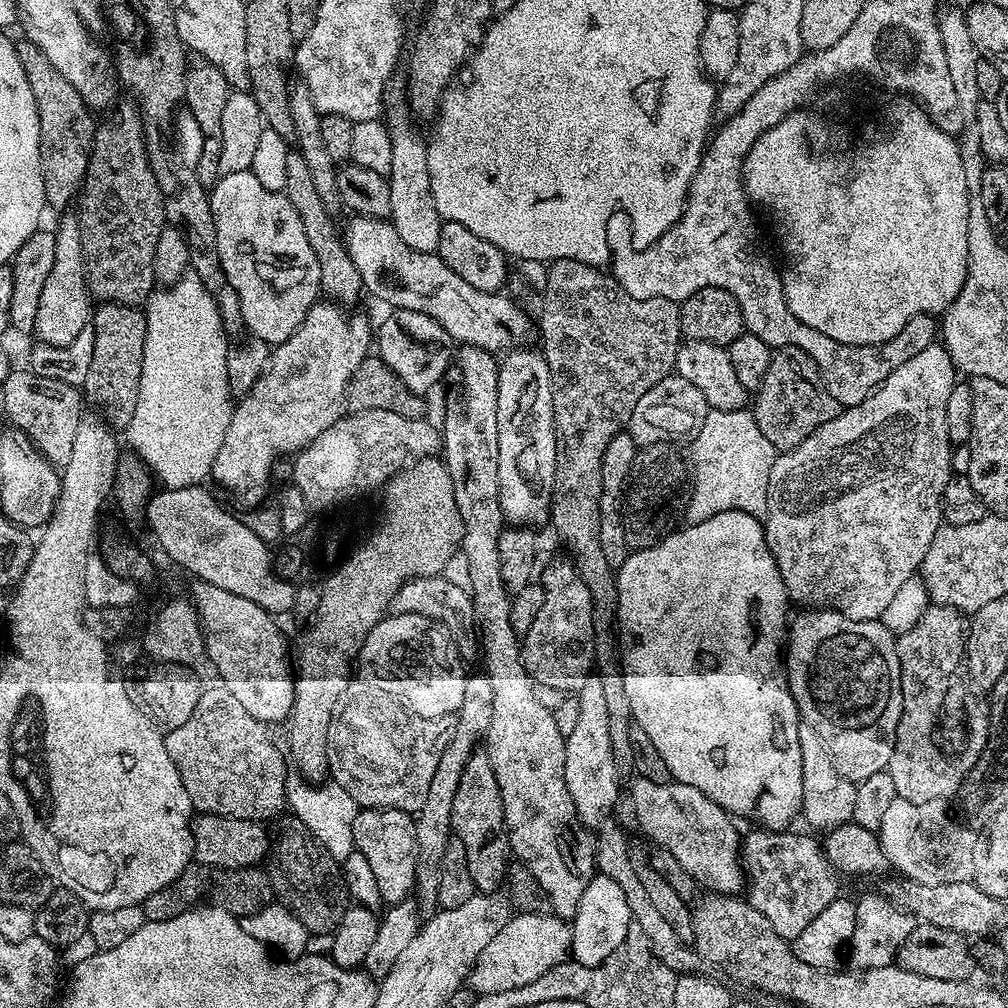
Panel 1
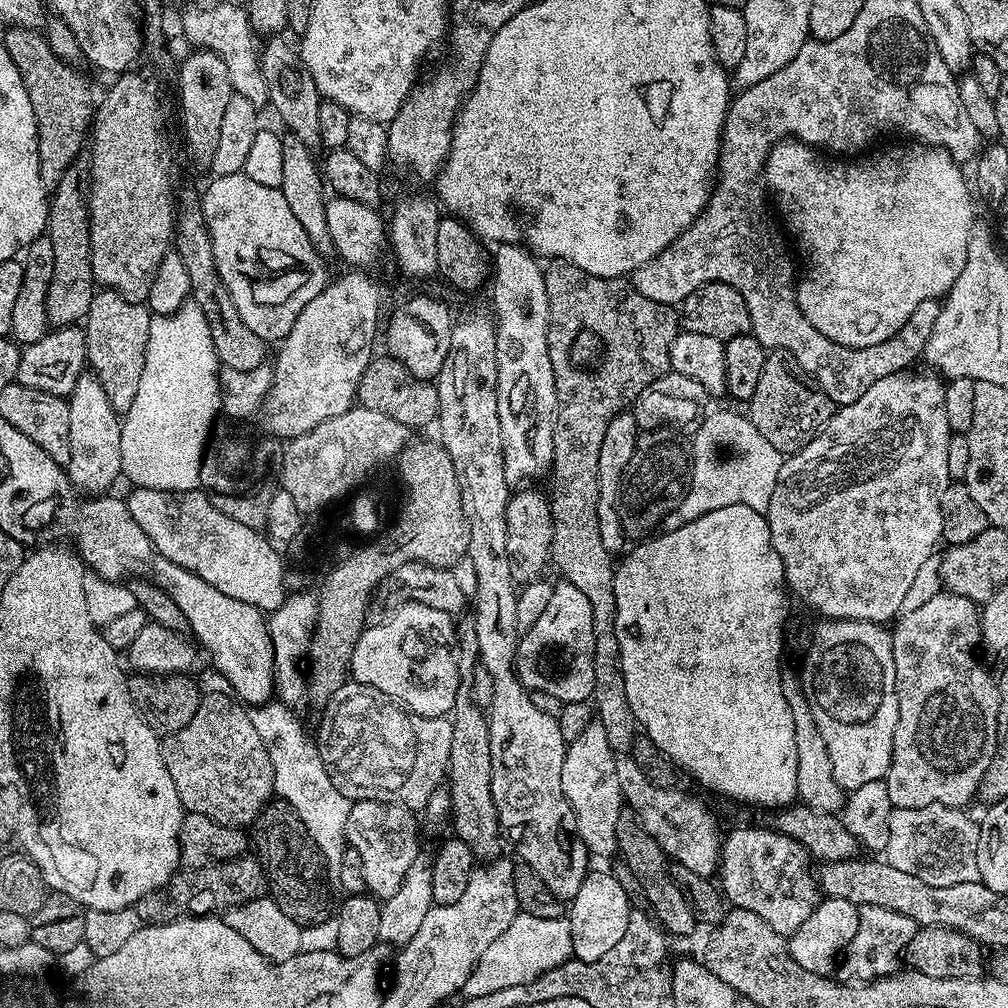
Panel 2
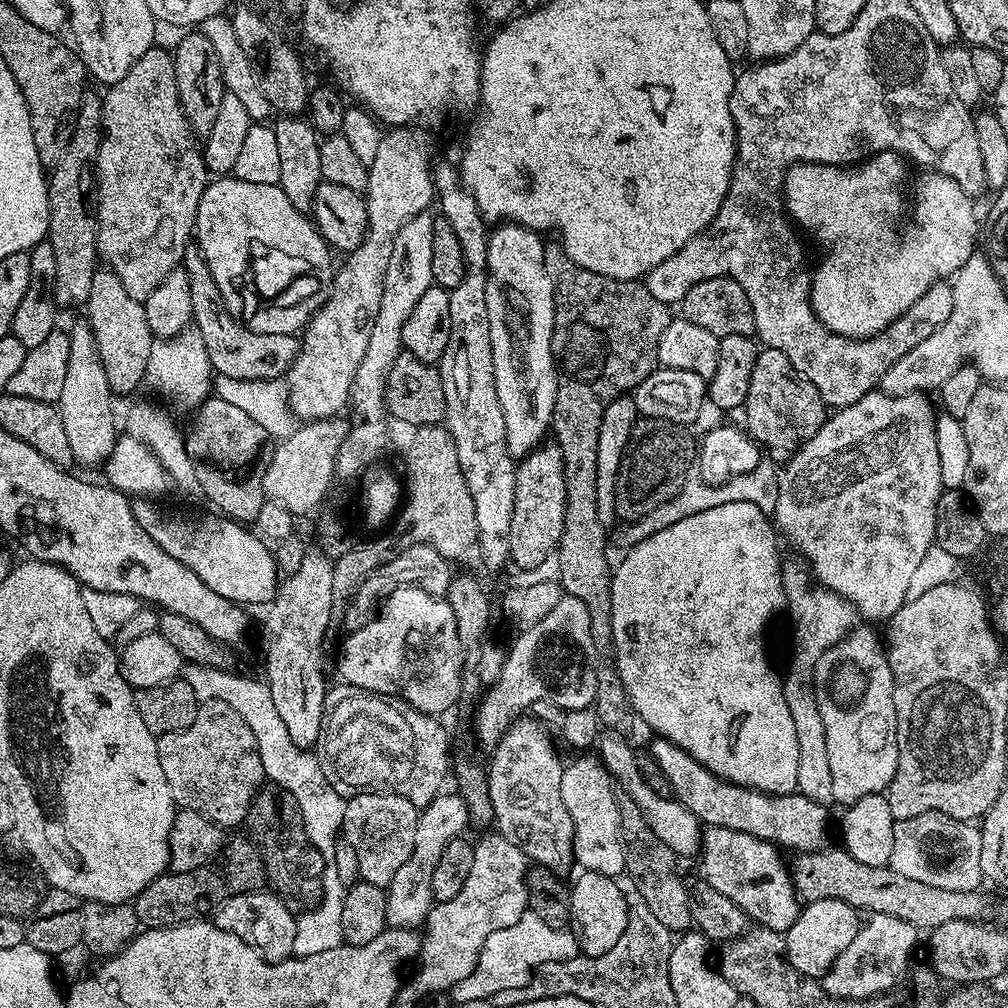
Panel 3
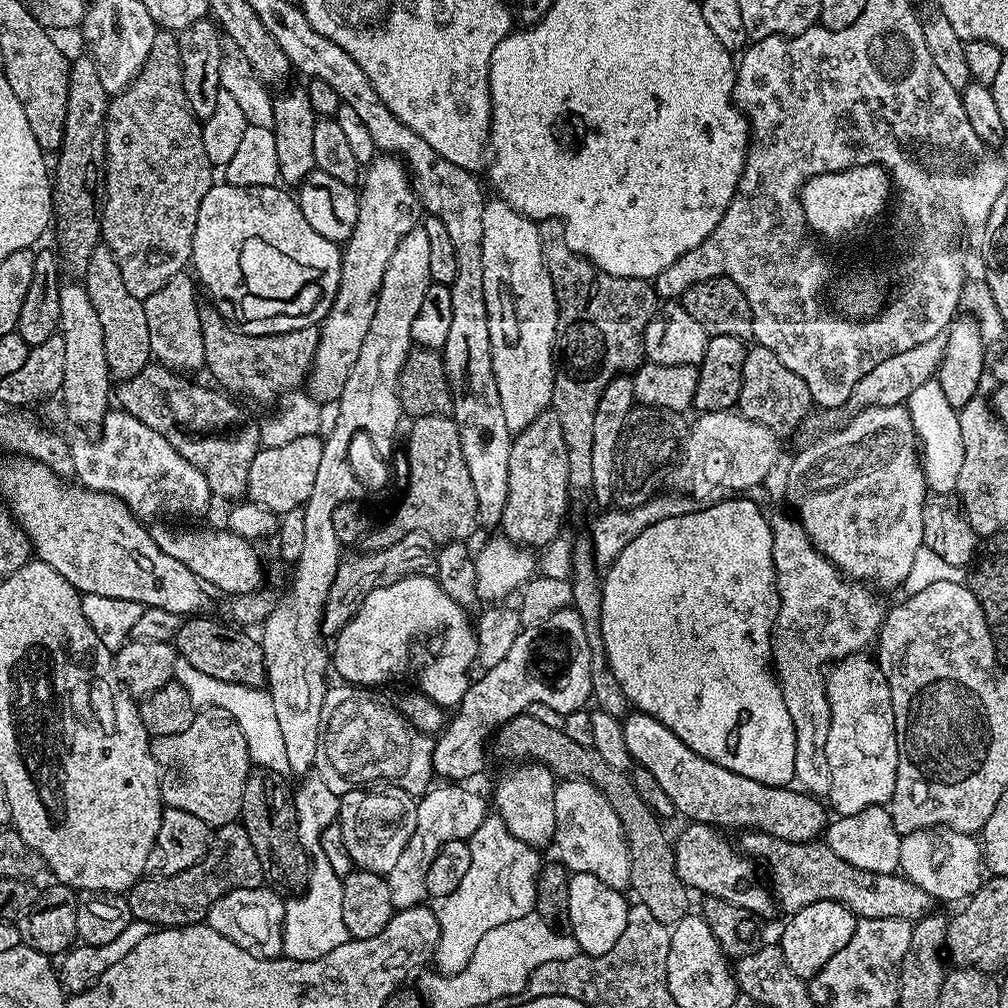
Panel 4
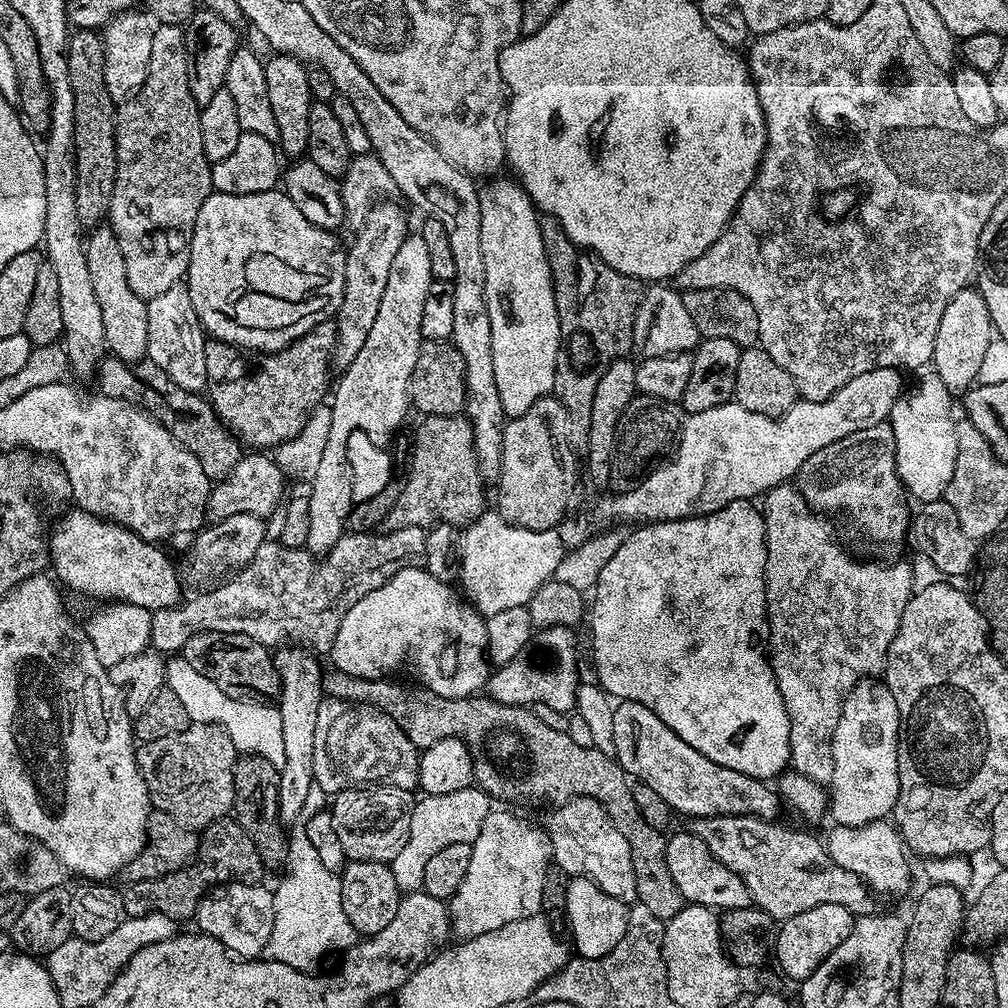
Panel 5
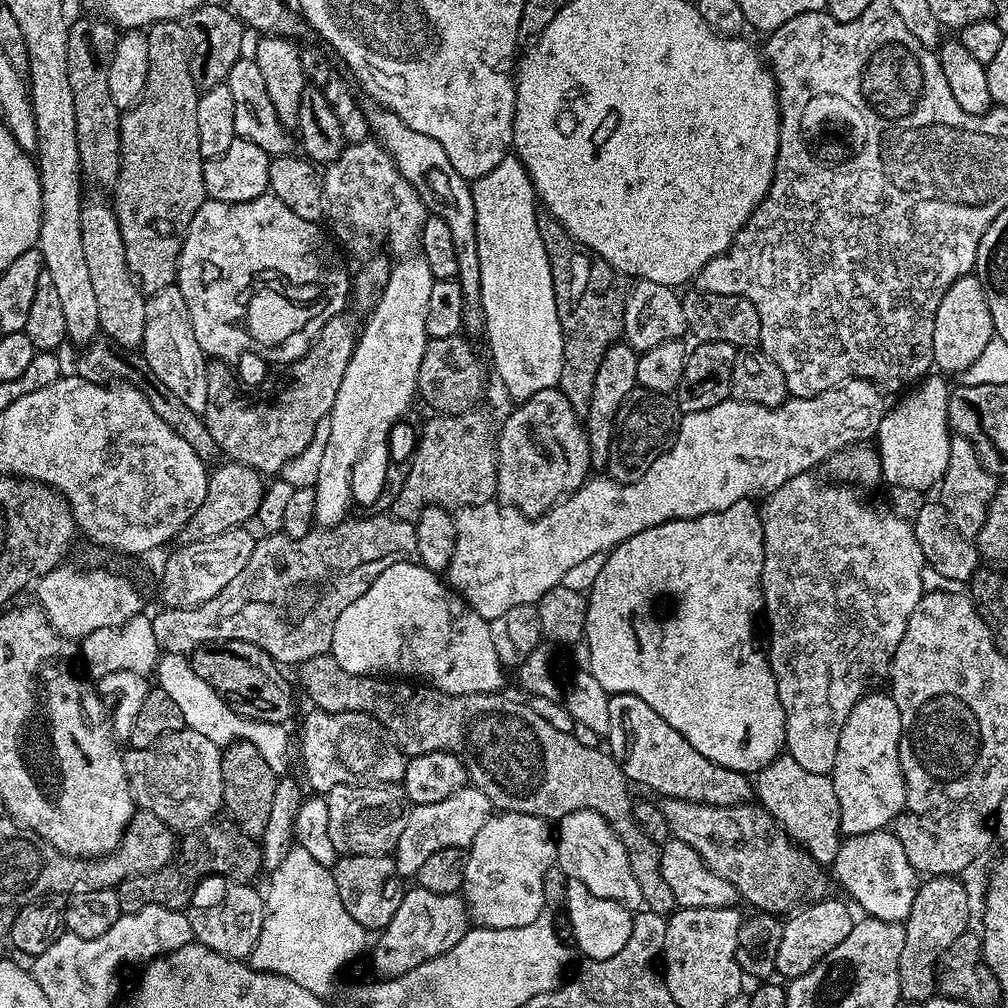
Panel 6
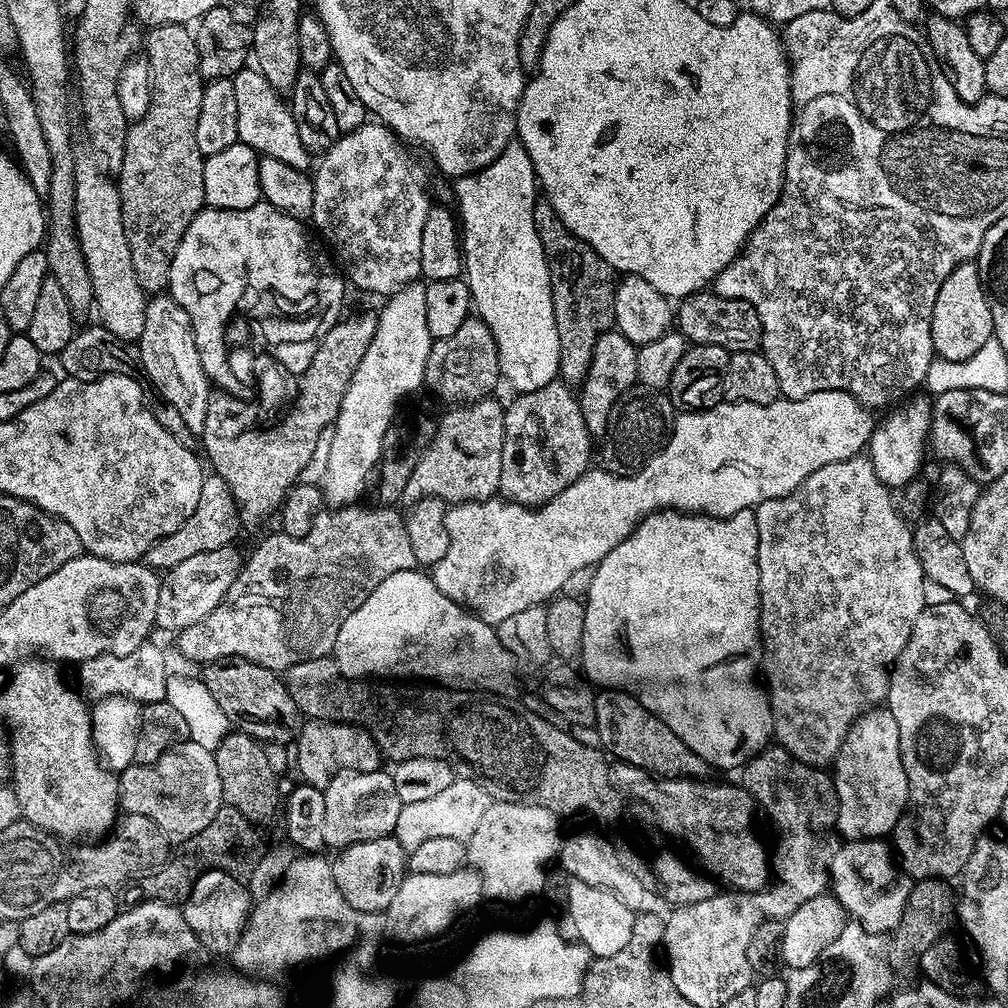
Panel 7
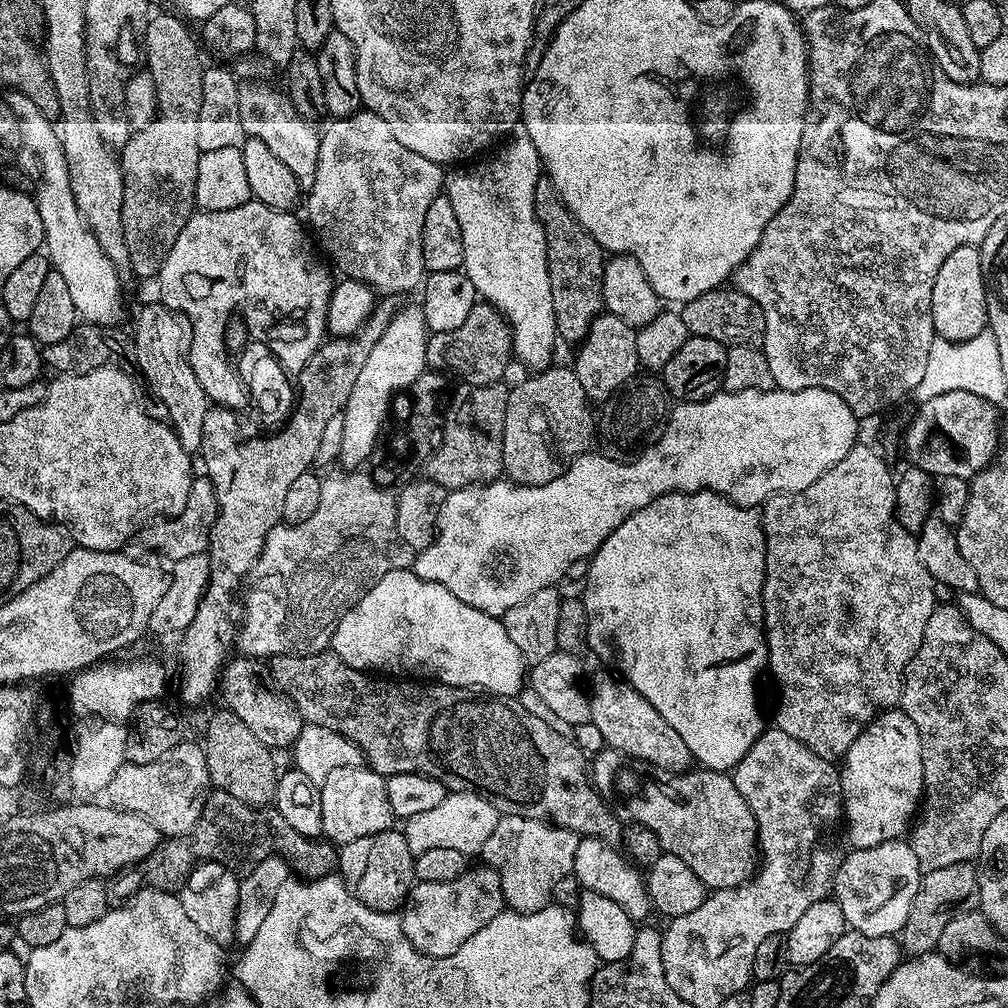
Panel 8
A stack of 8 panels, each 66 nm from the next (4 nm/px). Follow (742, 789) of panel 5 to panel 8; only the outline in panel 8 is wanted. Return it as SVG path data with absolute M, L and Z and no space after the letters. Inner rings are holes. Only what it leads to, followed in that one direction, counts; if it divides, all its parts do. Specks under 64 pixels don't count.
M603 670L590 680L590 714L591 722L598 726L607 747L625 752L636 760L644 760L653 769L660 772L687 772L694 761L686 742L674 734L674 726L634 690L627 680L617 678L611 671Z

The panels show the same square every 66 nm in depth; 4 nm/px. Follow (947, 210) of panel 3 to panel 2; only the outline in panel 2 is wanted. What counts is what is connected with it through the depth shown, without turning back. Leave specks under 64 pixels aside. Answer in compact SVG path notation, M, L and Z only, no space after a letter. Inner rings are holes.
M781 140L768 151L768 161L764 164L763 179L766 181L766 188L769 193L776 195L780 203L780 212L788 223L787 231L796 235L800 243L800 252L804 255L804 268L799 273L796 282L796 301L810 326L818 330L818 334L826 334L830 342L834 342L843 348L869 348L886 342L922 306L927 300L940 300L948 295L948 291L954 286L958 274L962 274L962 266L966 266L966 242L970 238L970 230L974 223L972 217L973 193L970 191L970 180L964 177L961 165L952 155L941 148L925 146L919 142L909 143L909 148L892 148L881 156L868 156L863 158L852 158L847 164L844 158L829 158L821 149L812 147L811 144L804 144L801 140Z

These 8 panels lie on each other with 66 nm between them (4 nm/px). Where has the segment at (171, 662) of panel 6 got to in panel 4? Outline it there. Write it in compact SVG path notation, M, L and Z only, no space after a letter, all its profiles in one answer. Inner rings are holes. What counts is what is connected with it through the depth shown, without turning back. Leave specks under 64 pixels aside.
M177 657L175 662L175 681L182 685L197 708L213 706L224 709L230 714L246 738L248 753L253 765L270 769L281 774L288 772L286 762L286 745L282 742L282 730L279 729L278 718L275 717L274 702L267 689L242 686L238 683L223 682L213 678L202 670L195 669L184 659Z

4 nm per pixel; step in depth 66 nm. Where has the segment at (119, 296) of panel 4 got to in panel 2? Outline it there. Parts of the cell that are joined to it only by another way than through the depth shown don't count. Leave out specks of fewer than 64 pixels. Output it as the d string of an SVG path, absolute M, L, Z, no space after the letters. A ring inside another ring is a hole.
M111 290L97 291L88 307L83 325L86 364L117 410L128 409L138 391L150 319L149 309L143 303Z

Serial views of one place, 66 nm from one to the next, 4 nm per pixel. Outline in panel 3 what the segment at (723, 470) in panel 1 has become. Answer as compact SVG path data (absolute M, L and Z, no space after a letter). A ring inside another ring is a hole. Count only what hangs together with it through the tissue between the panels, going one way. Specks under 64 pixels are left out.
M762 460L758 466L746 474L733 476L722 484L713 485L698 476L690 476L685 480L679 493L672 499L668 499L661 506L655 507L649 514L644 515L638 520L625 521L615 527L613 531L613 541L621 548L629 548L638 542L644 541L651 534L656 534L665 528L672 526L676 522L682 521L683 518L692 517L694 514L708 510L713 506L725 505L726 502L751 502L758 506L760 510L767 513L773 513L776 508L777 494L779 484L778 468L768 462Z

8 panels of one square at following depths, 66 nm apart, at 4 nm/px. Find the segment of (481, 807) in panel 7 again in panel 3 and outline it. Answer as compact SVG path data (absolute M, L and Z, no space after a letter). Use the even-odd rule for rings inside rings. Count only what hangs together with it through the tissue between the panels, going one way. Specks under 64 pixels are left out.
M441 794L435 796L422 809L418 818L418 826L414 830L414 848L410 850L410 858L402 862L402 867L390 878L387 886L386 918L389 928L419 929L428 919L428 911L432 909L432 883L434 869L438 867L438 858L442 858L442 850L451 840L461 835L463 828L469 827L466 802L460 795Z

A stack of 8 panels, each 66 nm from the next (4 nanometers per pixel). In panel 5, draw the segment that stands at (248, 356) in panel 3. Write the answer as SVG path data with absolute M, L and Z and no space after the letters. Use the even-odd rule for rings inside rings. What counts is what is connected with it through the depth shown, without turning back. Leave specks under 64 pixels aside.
M332 320L314 326L314 330L298 338L290 346L280 352L269 352L264 360L249 376L244 376L244 360L239 351L231 344L220 340L209 339L205 343L206 374L208 375L207 395L217 416L234 433L241 445L252 450L275 450L280 444L293 441L308 421L308 416L329 395L328 371L334 368L334 353L336 350L336 325Z

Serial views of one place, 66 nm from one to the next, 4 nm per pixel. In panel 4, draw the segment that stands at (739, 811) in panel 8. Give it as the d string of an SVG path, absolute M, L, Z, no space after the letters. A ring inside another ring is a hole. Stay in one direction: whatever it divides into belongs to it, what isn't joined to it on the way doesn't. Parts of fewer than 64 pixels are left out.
M751 830L741 831L739 836L740 851L768 867L768 876L772 879L770 891L777 905L783 911L785 908L785 913L797 912L814 902L838 902L862 920L898 918L915 922L933 911L933 898L922 886L914 886L914 882L896 872L874 874L870 870L858 870L858 866L850 866L850 862L838 858L826 842L786 842Z

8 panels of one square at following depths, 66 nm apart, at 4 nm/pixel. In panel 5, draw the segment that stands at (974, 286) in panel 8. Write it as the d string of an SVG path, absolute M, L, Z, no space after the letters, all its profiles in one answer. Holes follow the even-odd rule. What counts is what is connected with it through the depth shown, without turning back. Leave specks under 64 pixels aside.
M975 287L963 288L942 312L942 322L938 322L938 334L934 338L931 367L952 394L964 394L979 381L982 361L986 358L986 346L994 338L990 310Z

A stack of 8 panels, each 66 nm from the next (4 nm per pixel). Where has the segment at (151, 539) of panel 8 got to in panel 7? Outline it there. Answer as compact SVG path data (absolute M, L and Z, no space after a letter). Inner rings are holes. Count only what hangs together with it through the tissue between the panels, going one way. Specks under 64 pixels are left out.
M205 475L202 482L202 495L198 498L198 506L194 506L194 514L190 514L190 518L186 518L186 522L182 522L178 530L166 534L150 545L146 553L147 563L157 570L167 570L193 554L227 545L228 527L231 526L232 519L235 521L237 516L236 499L232 497L228 483L218 475Z

